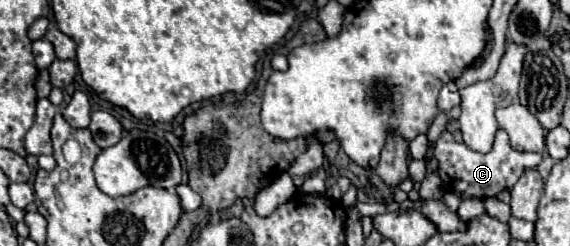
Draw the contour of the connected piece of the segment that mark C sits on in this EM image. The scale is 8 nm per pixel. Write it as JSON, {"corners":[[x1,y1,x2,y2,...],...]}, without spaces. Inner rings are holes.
{"corners":[[445,130,439,136,439,140,435,142,433,156,439,162,437,174,443,180,443,190,445,192,451,190,451,192,459,194,461,198,479,198,479,200,497,196,503,190,511,190,525,170,535,168,541,162,541,154,537,154,537,152,515,152,509,144,509,136,507,136,505,130,497,132,493,150,489,154,479,154,479,152,473,152,471,148,467,148,465,144,457,144,453,140,453,136],[447,176,451,180,461,180,461,182,449,182]]}

